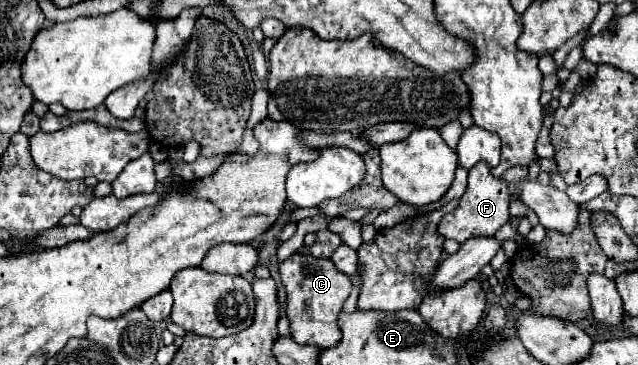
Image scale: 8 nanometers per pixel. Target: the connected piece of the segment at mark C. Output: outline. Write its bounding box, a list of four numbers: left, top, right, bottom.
[280,253,352,349]

